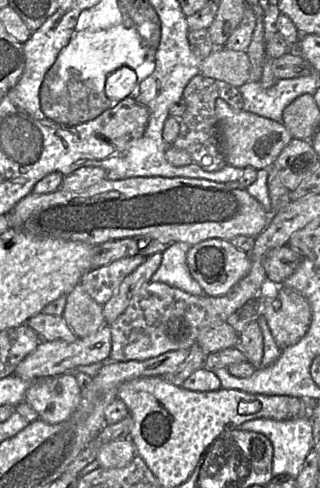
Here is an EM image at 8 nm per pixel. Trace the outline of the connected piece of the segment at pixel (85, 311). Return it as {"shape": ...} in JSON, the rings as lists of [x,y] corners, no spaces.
{"shape":[[[81,283],[67,295],[62,317],[78,338],[96,333],[105,323],[102,305],[83,289]]]}

